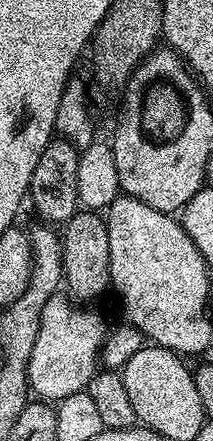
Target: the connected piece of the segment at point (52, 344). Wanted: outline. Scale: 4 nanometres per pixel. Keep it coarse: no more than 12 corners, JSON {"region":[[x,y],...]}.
{"region":[[44,304],[28,388],[59,403],[87,390],[106,338],[91,308]]}

